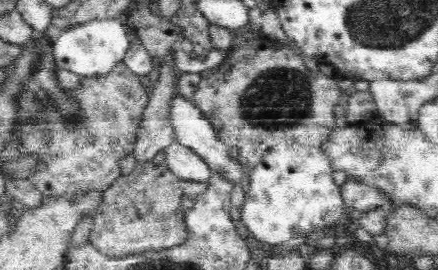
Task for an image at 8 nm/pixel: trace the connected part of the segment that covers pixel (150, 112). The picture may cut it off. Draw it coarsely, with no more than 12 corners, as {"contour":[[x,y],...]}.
{"contour":[[174,49],[142,113],[133,154],[150,163],[175,142],[169,104],[180,71]]}

